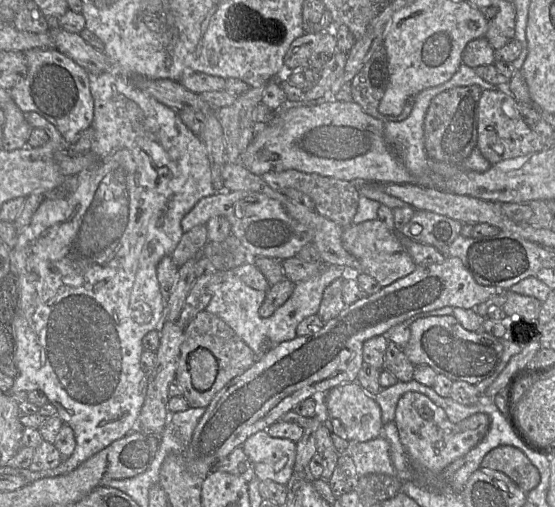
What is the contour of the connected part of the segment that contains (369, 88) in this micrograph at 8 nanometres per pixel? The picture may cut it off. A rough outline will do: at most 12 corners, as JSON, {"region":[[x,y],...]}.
{"region":[[385,48],[376,50],[350,81],[352,101],[383,122],[408,117],[383,115],[378,105],[389,83]]}

